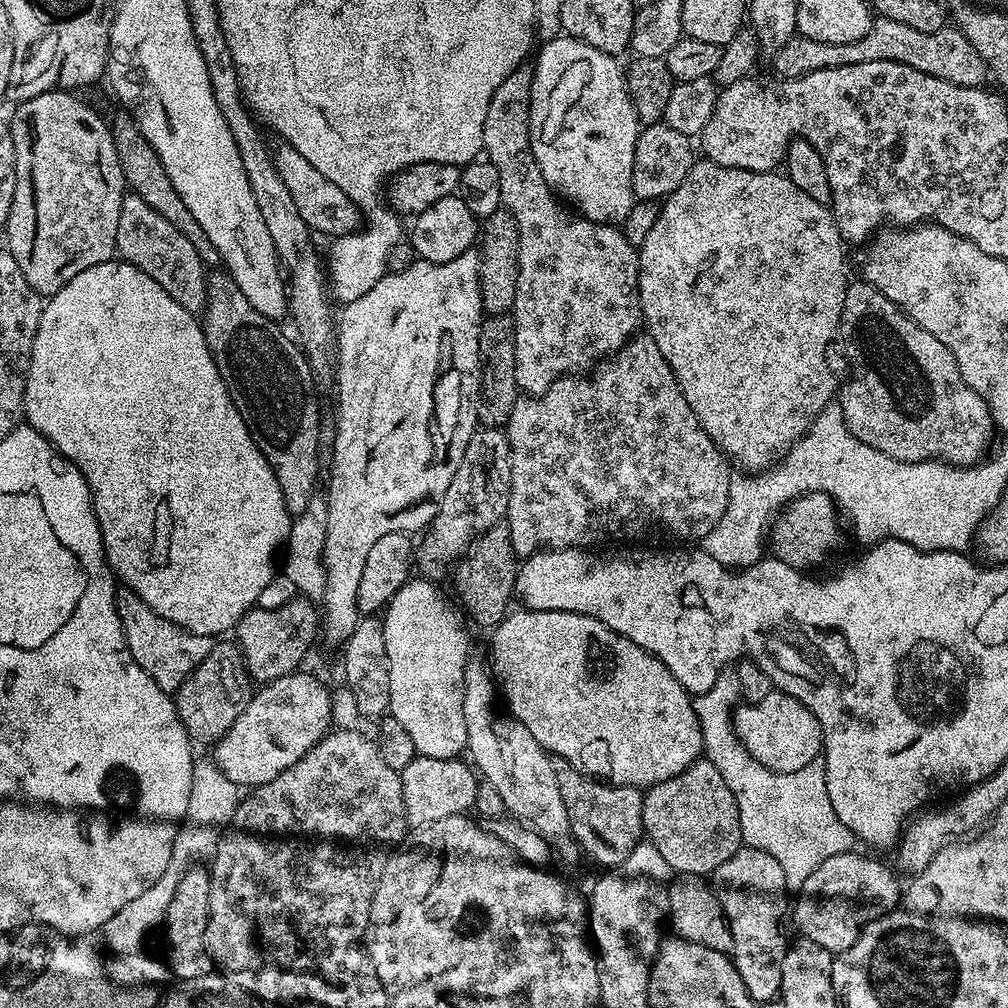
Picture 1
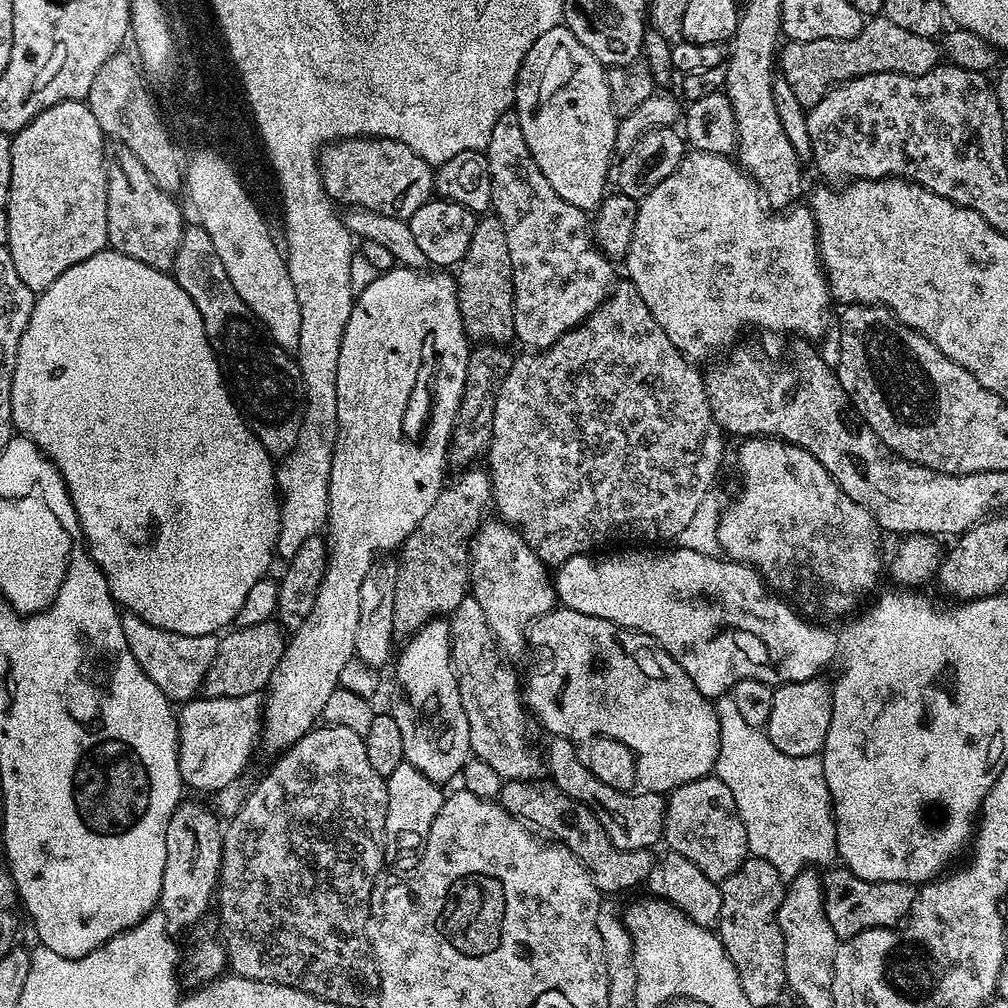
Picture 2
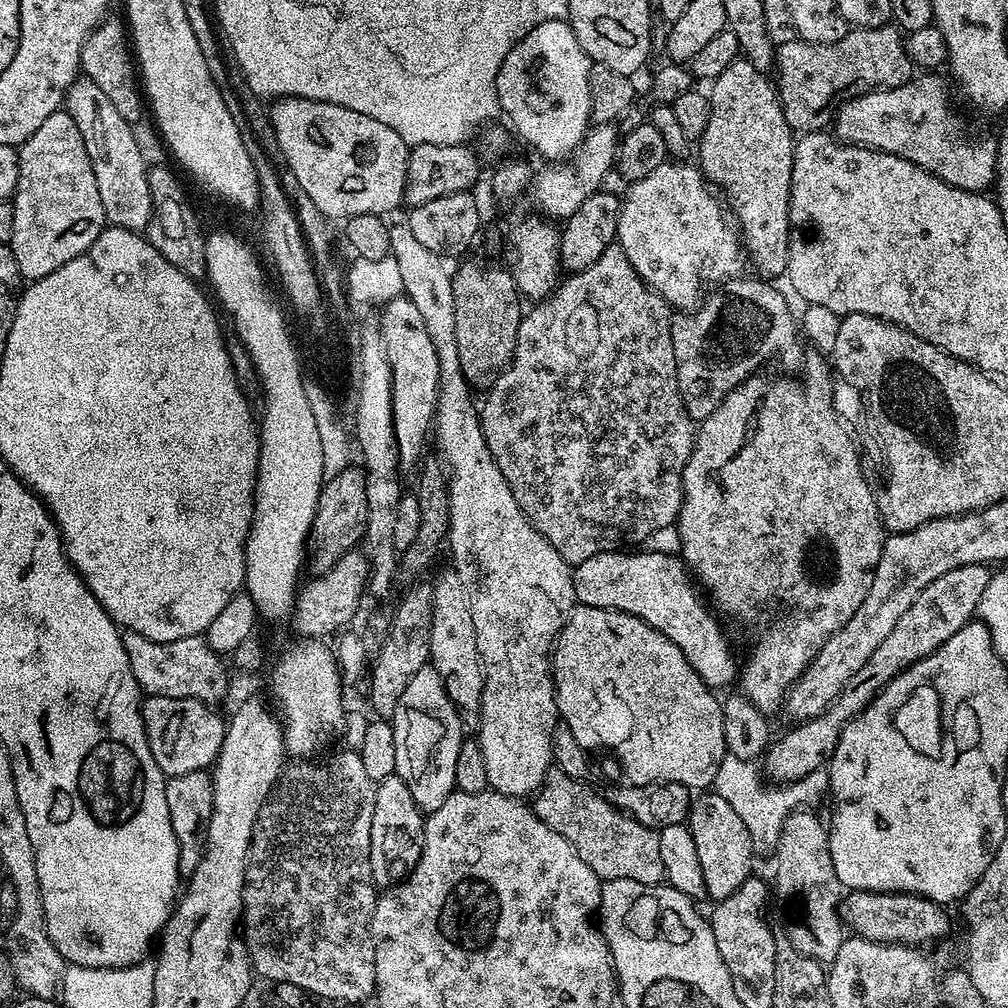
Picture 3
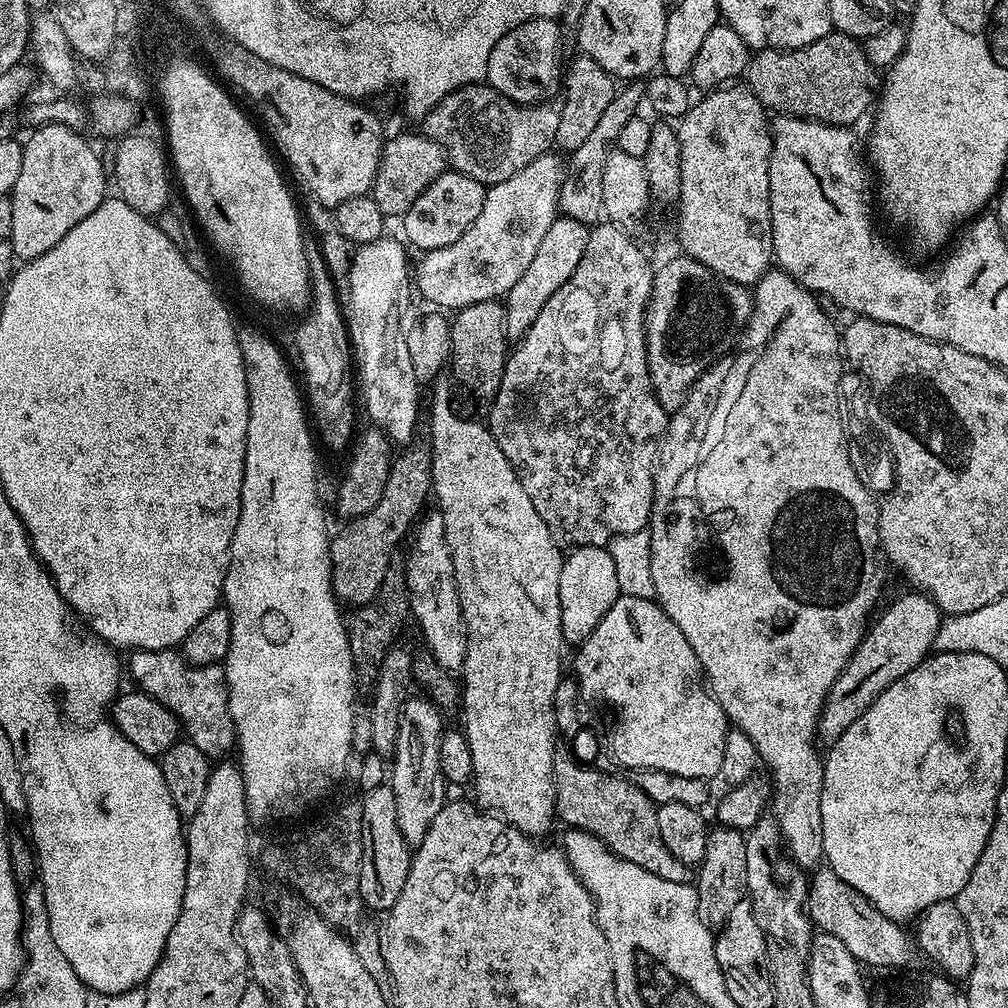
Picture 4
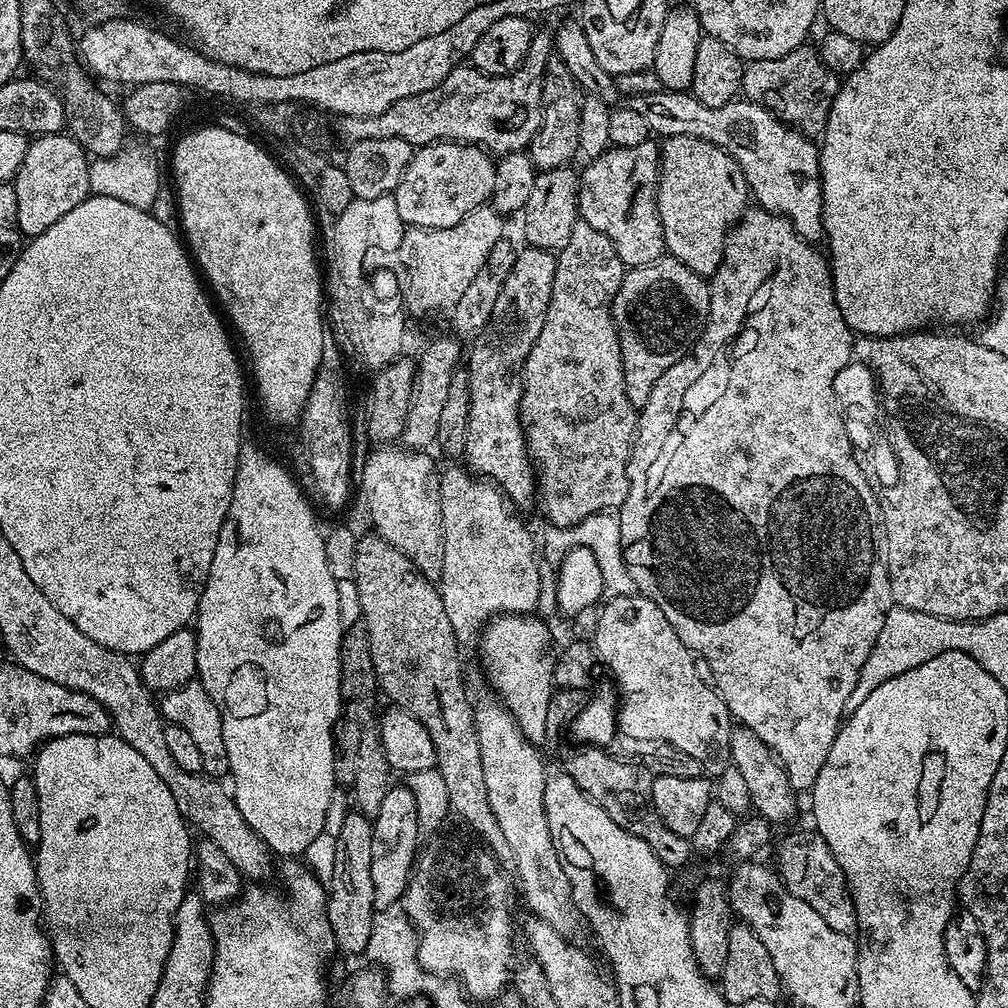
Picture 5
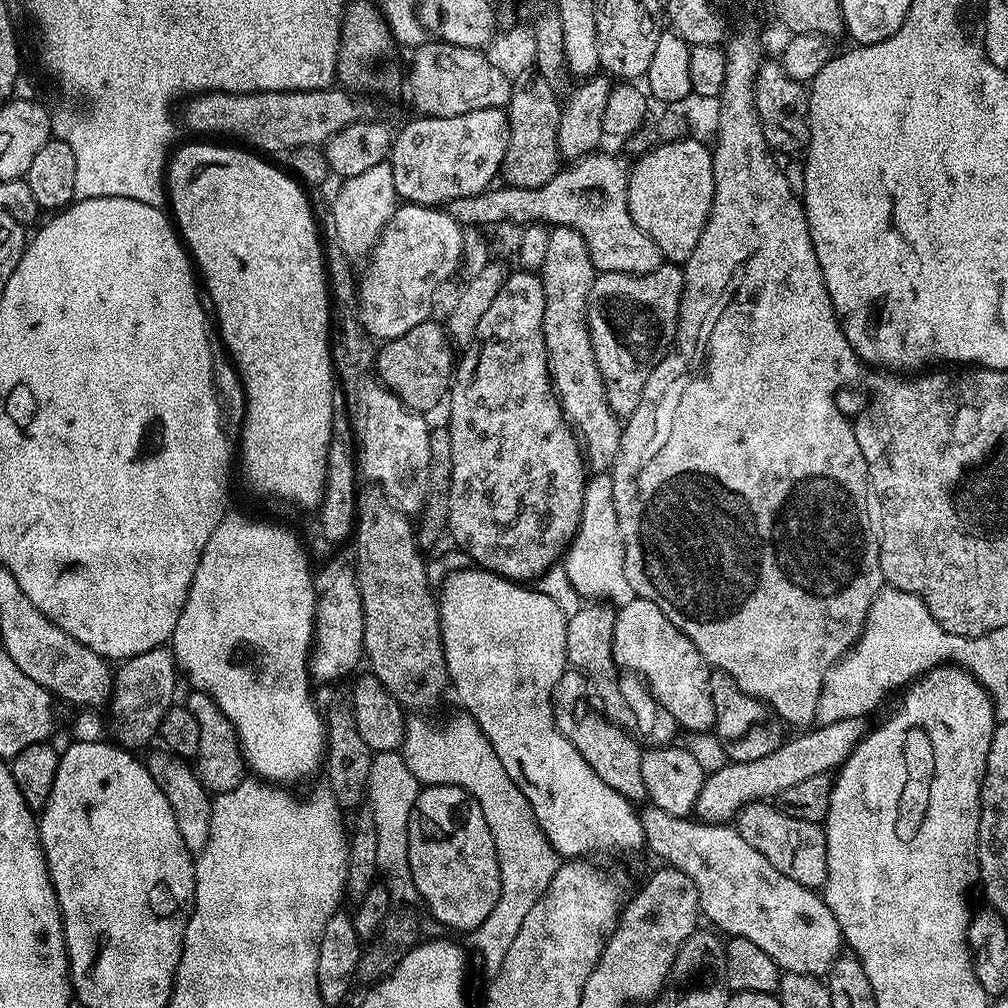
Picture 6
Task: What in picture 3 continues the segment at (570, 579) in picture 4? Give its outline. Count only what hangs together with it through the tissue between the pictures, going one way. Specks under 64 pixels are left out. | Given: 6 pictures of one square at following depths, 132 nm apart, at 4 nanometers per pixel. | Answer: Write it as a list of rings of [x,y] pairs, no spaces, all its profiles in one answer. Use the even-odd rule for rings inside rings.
[[[647,550],[594,554],[594,558],[575,565],[572,581],[579,603],[634,614],[666,634],[666,638],[686,654],[686,662],[694,666],[698,678],[709,688],[721,690],[737,679],[738,660],[736,664],[732,648],[715,620],[717,617],[707,603],[700,601],[701,593],[694,587],[694,577],[679,555]]]

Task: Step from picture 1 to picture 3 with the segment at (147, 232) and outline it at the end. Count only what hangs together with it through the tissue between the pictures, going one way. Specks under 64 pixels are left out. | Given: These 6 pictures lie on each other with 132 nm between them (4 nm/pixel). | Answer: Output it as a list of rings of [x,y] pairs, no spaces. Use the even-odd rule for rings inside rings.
[[[85,76],[79,77],[68,88],[64,108],[74,119],[90,156],[105,221],[117,228],[129,228],[132,232],[147,229],[152,222],[149,165],[138,152],[133,125],[118,114],[118,106],[114,106],[114,102],[110,102],[110,98],[106,98],[106,94]]]

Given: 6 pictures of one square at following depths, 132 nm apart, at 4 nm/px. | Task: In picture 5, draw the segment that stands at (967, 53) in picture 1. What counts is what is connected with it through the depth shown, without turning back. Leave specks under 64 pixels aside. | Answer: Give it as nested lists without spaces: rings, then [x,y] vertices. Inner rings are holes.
[[[808,47],[790,50],[790,54],[782,54],[782,58],[747,61],[742,92],[747,99],[773,112],[783,124],[803,132],[809,138],[816,138],[824,131],[841,81],[837,73],[822,62],[819,51]]]

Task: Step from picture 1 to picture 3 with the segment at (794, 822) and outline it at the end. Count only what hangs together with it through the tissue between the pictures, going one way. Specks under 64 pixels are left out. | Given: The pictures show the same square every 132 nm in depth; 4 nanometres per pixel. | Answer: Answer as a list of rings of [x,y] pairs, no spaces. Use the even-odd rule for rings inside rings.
[[[725,755],[722,766],[718,766],[714,791],[726,798],[726,802],[730,802],[730,806],[738,813],[738,818],[742,818],[746,830],[750,830],[753,849],[772,850],[776,847],[782,826],[790,813],[815,809],[815,804],[823,796],[825,799],[829,791],[828,773],[824,768],[818,768],[805,777],[786,784],[766,782],[761,769],[753,761]]]

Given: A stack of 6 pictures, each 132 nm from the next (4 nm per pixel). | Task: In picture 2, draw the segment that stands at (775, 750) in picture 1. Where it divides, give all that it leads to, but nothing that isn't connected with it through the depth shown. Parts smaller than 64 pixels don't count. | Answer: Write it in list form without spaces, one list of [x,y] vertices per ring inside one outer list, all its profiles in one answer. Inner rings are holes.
[[[800,679],[781,683],[773,691],[766,731],[770,742],[774,742],[782,754],[814,756],[823,753],[826,748],[826,730],[830,730],[832,713],[832,690],[820,680]]]

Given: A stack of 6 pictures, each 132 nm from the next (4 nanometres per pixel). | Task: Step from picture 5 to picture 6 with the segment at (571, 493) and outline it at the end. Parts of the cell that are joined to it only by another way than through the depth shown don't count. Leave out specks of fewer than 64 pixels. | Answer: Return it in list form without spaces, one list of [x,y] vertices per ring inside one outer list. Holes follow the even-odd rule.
[[[553,227],[550,247],[546,249],[546,262],[538,269],[538,275],[544,282],[544,341],[548,351],[548,368],[552,372],[552,387],[564,410],[564,419],[582,437],[591,471],[607,473],[619,448],[622,424],[608,405],[588,333],[586,313],[593,291],[594,269],[584,239],[572,228]]]

